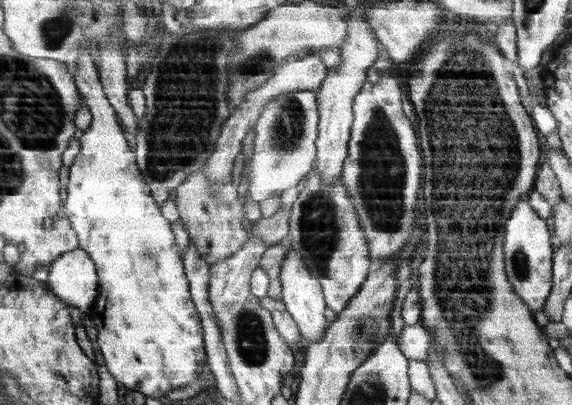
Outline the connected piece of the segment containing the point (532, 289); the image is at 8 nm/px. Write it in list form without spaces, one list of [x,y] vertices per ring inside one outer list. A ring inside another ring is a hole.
[[[525,199],[515,204],[504,224],[502,252],[505,275],[517,298],[538,318],[543,314],[551,286],[553,250],[549,238],[545,221],[533,212],[530,204]]]

